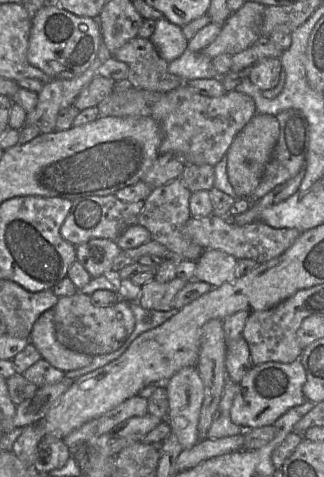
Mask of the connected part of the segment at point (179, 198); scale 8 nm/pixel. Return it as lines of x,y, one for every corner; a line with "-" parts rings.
180,178
168,184
152,189
144,200
143,209
138,217
137,224
145,227
151,234
151,239
165,247
172,253
173,260
196,261
204,248
193,241
186,230
186,223
192,217
189,209
191,192
185,187

